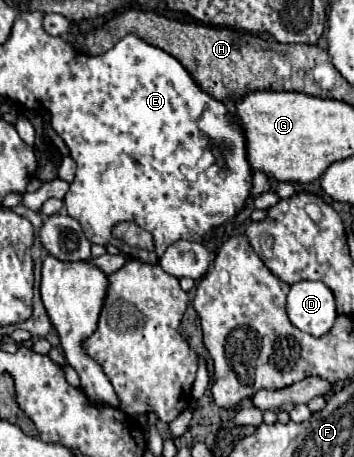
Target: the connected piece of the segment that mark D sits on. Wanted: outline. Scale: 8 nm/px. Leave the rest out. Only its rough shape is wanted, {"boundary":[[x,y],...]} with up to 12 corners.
{"boundary":[[320,281],[290,285],[286,311],[294,327],[326,335],[338,315]]}

